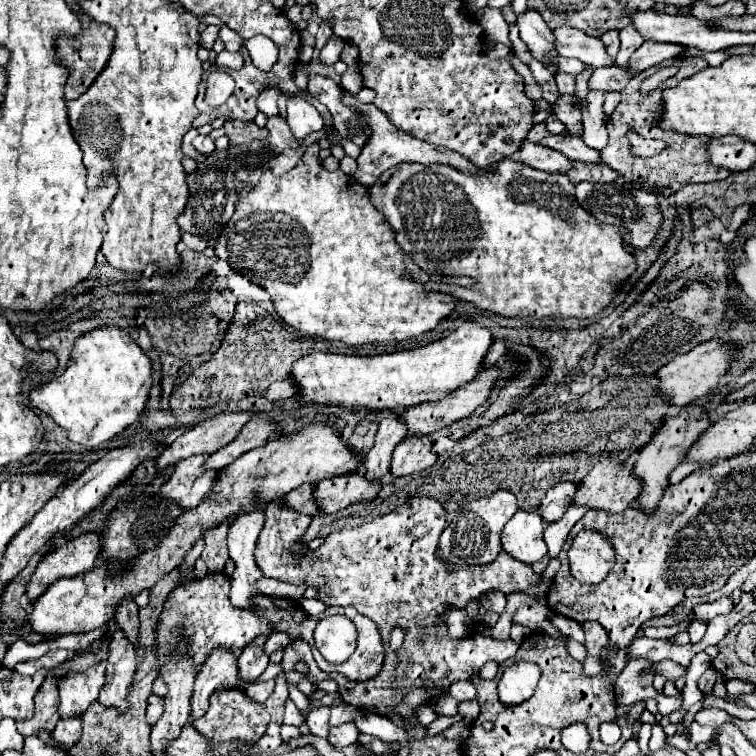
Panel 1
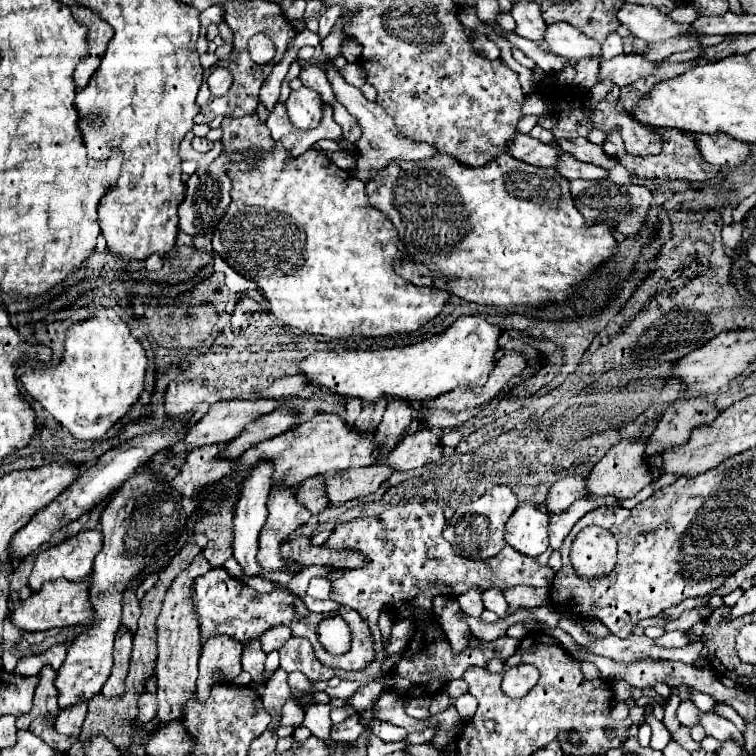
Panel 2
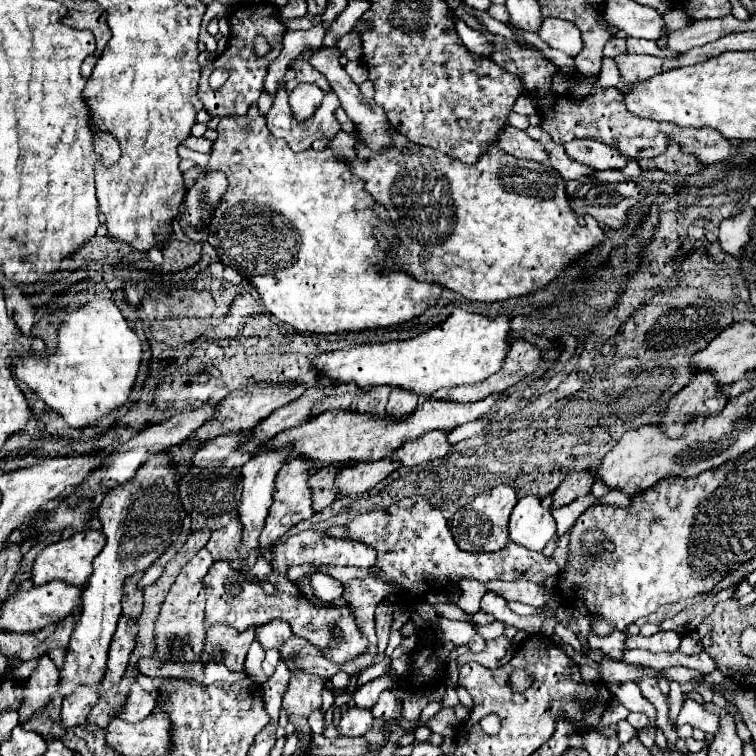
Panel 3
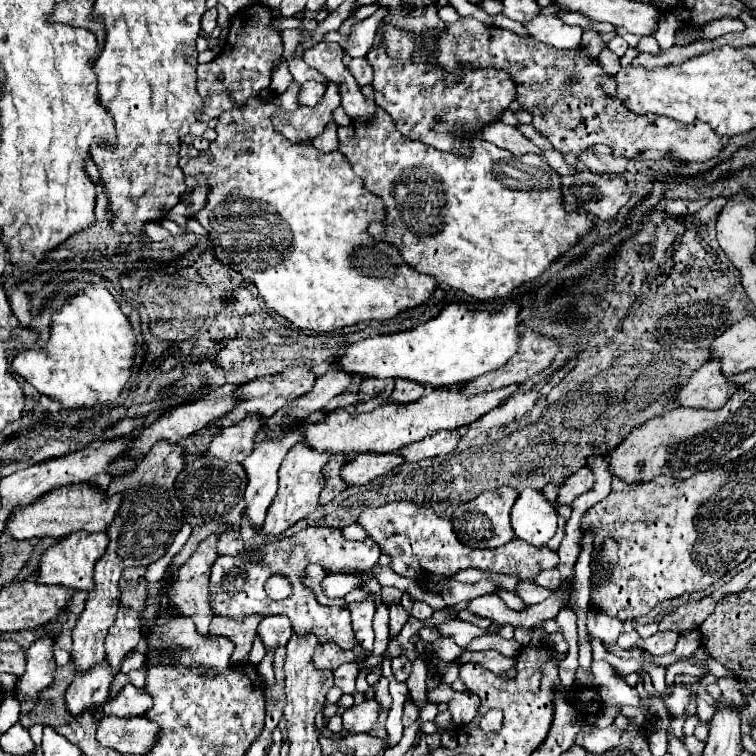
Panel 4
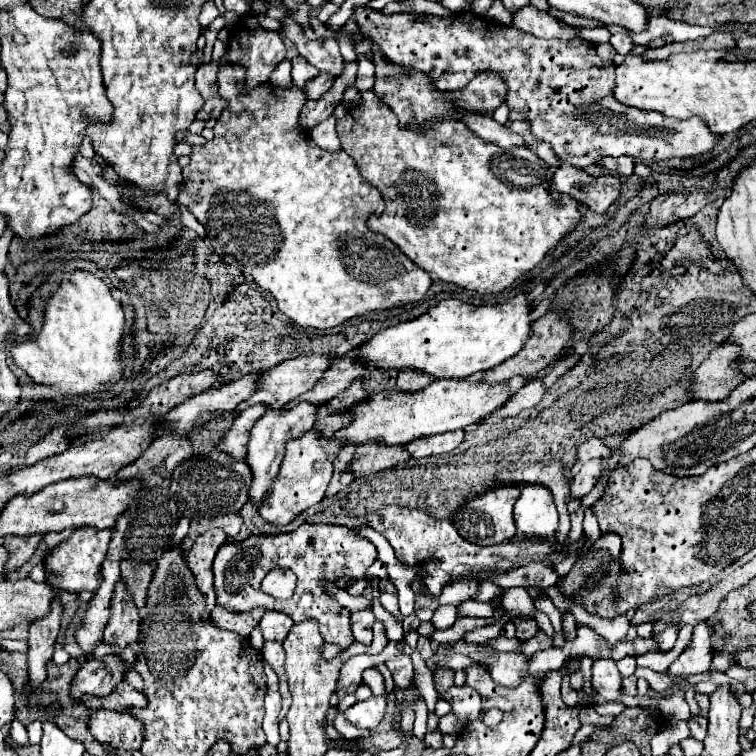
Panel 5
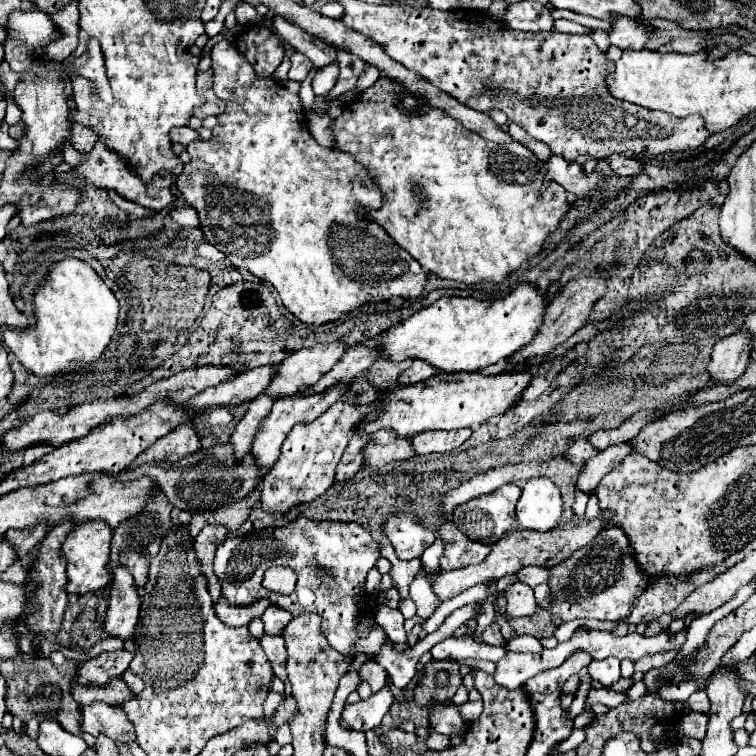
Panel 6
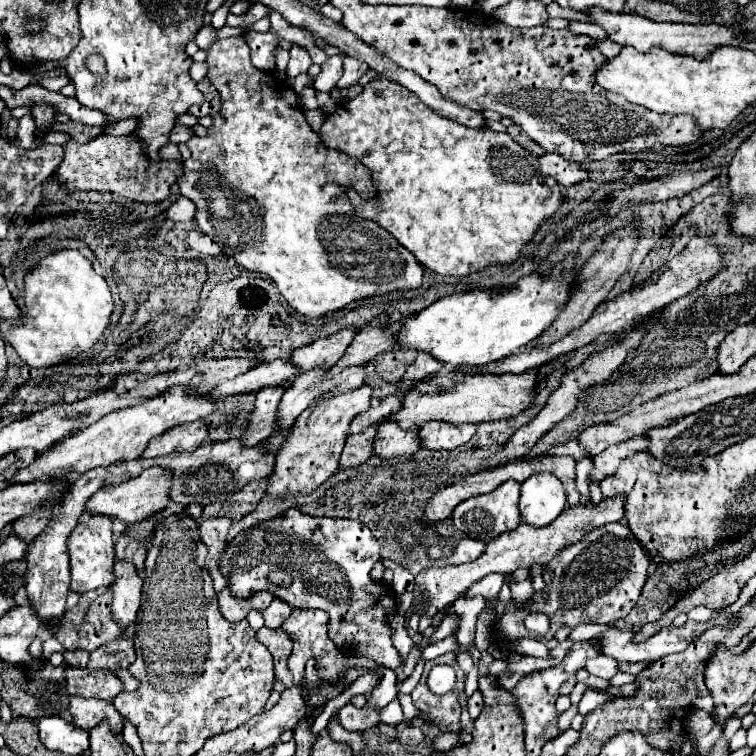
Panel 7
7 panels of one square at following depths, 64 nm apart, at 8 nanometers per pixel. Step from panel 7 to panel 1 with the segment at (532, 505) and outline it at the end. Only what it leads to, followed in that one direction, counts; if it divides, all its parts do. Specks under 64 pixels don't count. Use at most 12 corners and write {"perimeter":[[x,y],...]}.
{"perimeter":[[518,510],[502,532],[502,550],[526,564],[548,546],[544,518]]}

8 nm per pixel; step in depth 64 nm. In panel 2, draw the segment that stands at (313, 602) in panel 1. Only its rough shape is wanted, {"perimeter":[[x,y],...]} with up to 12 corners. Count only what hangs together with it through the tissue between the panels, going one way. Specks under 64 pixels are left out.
{"perimeter":[[314,599],[302,600],[308,610],[329,613],[340,607],[332,600]]}

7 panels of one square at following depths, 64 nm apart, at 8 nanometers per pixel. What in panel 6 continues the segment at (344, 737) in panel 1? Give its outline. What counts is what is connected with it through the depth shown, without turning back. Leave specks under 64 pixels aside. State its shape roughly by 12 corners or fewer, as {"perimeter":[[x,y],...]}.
{"perimeter":[[390,686],[354,706],[342,718],[352,730],[368,732],[380,722],[392,702]]}

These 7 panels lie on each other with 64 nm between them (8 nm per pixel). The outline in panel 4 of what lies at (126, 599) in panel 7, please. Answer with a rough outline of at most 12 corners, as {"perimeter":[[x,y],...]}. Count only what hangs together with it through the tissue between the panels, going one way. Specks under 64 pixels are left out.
{"perimeter":[[120,604],[106,636],[106,658],[120,672],[122,658],[142,640],[140,614]]}

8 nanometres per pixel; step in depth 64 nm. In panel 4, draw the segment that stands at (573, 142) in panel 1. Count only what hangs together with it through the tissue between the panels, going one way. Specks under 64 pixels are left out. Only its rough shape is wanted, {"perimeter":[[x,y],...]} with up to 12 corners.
{"perimeter":[[600,144],[580,156],[594,174],[622,174],[628,158],[614,158]]}

